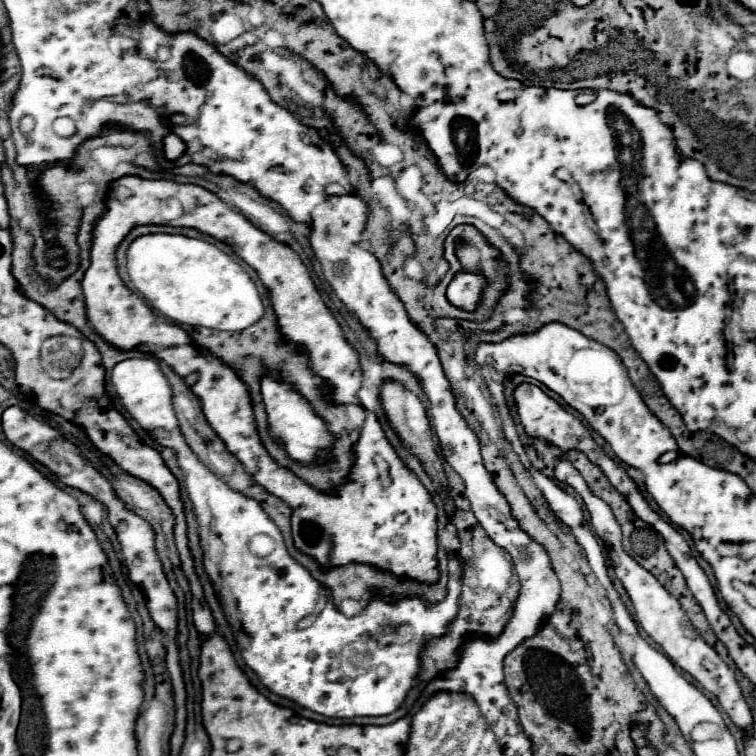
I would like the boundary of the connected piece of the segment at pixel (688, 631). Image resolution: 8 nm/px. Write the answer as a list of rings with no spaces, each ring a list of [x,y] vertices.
[[[565,456],[555,466],[555,478],[563,480],[571,488],[575,488],[579,492],[579,496],[583,498],[583,502],[585,502],[585,506],[591,514],[591,524],[609,550],[609,558],[611,558],[615,574],[623,582],[623,586],[625,586],[625,590],[627,590],[627,594],[629,594],[629,598],[635,606],[637,624],[641,624],[641,628],[663,648],[663,652],[673,660],[673,664],[677,664],[681,670],[689,672],[703,688],[707,688],[709,692],[713,692],[717,696],[721,708],[727,712],[727,716],[739,728],[745,728],[749,732],[753,718],[751,718],[749,706],[745,704],[741,688],[737,684],[735,672],[723,662],[723,658],[699,634],[695,634],[697,630],[693,628],[693,624],[687,618],[687,612],[683,610],[679,600],[675,600],[675,596],[671,596],[649,570],[645,570],[639,562],[635,562],[631,556],[627,556],[627,552],[621,548],[621,528],[615,522],[611,508],[607,504],[587,504],[587,482],[583,480],[579,470],[573,468],[573,464]]]

